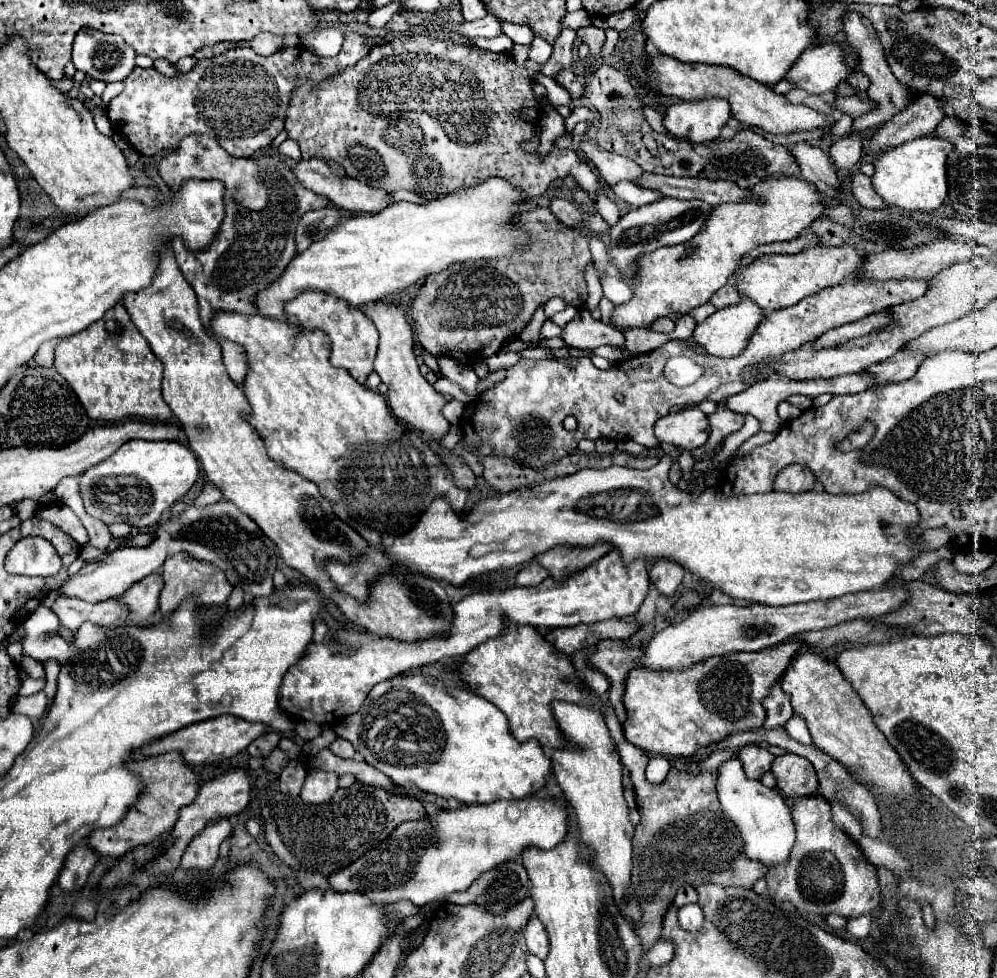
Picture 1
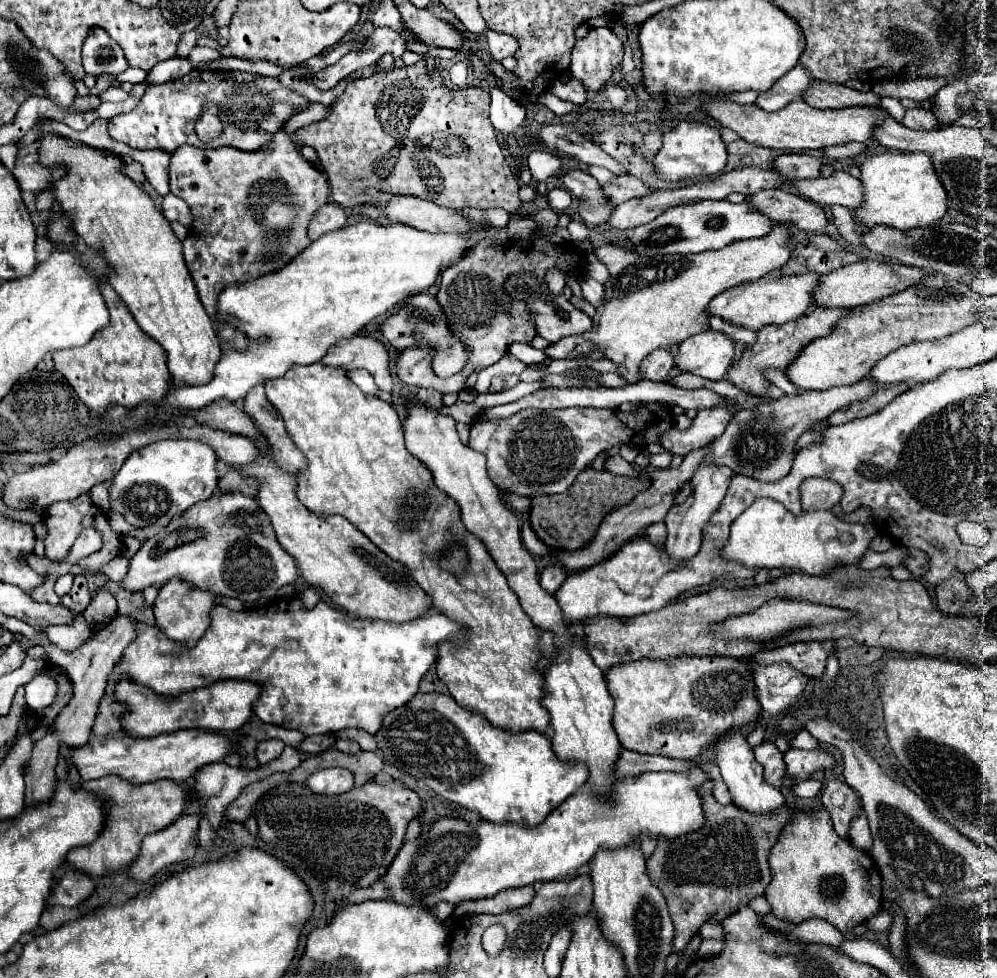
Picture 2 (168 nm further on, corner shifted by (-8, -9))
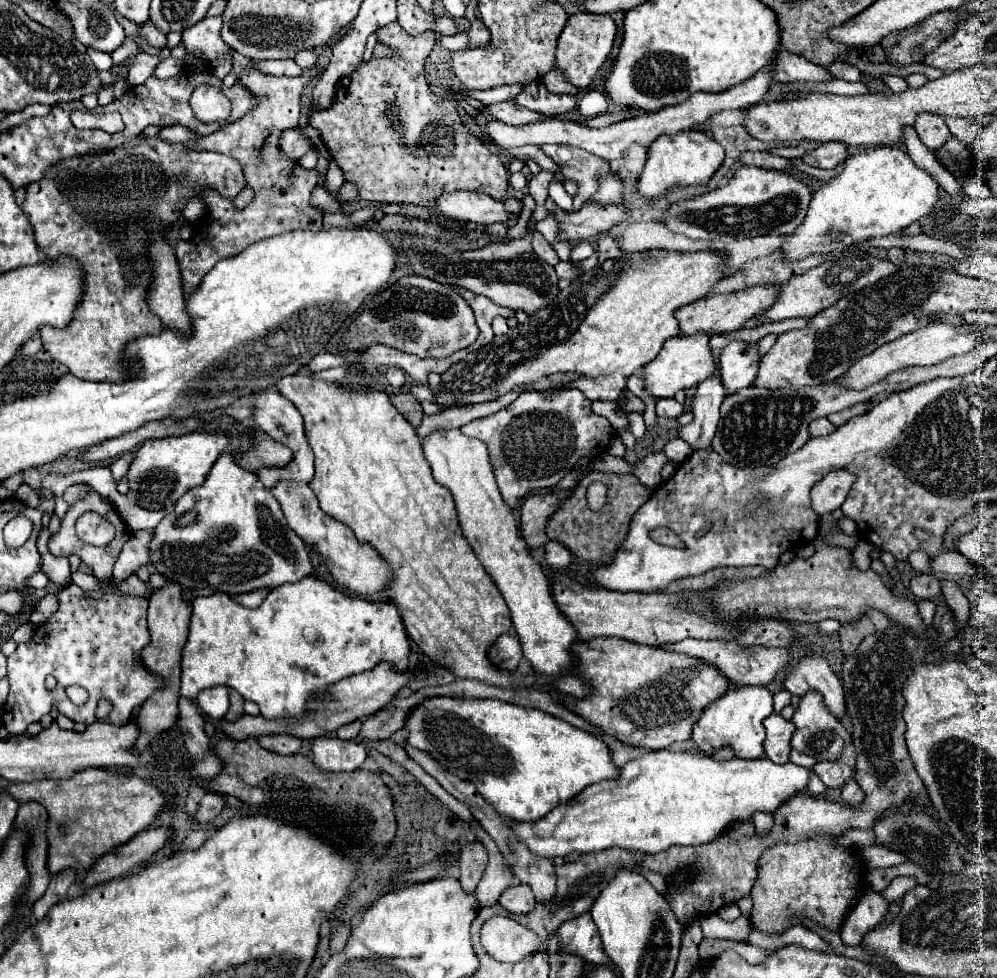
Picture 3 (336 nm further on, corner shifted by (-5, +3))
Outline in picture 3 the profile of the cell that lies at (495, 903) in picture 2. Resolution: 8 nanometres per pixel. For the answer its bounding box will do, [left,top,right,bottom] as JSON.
[499,885,535,913]

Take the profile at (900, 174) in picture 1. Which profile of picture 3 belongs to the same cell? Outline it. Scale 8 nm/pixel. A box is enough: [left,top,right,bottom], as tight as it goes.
[781,147,939,261]

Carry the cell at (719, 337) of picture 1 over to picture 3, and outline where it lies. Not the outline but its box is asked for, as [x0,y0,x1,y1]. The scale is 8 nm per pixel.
[645,333,715,397]

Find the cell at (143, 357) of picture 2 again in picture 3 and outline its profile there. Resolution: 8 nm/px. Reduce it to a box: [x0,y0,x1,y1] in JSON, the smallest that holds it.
[23,139,245,383]

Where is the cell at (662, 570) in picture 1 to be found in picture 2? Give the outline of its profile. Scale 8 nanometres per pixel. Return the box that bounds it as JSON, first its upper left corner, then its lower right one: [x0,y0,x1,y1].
[666,463,732,559]

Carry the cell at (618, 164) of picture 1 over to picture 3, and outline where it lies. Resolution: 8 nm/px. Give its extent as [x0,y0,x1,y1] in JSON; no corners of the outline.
[483,103,549,127]

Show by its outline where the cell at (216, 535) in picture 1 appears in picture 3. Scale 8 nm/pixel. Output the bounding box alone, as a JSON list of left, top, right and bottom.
[149,451,313,593]

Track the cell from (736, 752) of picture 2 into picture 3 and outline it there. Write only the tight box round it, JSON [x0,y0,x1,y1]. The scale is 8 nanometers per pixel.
[693,687,773,759]

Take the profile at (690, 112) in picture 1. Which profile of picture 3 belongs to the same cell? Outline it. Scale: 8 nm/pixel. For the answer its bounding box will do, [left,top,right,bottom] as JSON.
[639,131,725,199]

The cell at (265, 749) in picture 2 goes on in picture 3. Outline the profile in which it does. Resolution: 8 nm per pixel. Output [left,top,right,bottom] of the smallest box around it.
[257,733,301,755]

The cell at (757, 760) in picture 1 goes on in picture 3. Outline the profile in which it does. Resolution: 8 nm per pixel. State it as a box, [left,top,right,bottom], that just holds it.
[763,713,795,763]

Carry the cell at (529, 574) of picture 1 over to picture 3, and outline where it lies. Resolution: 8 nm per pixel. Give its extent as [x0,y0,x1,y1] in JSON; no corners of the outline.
[545,541,571,571]

